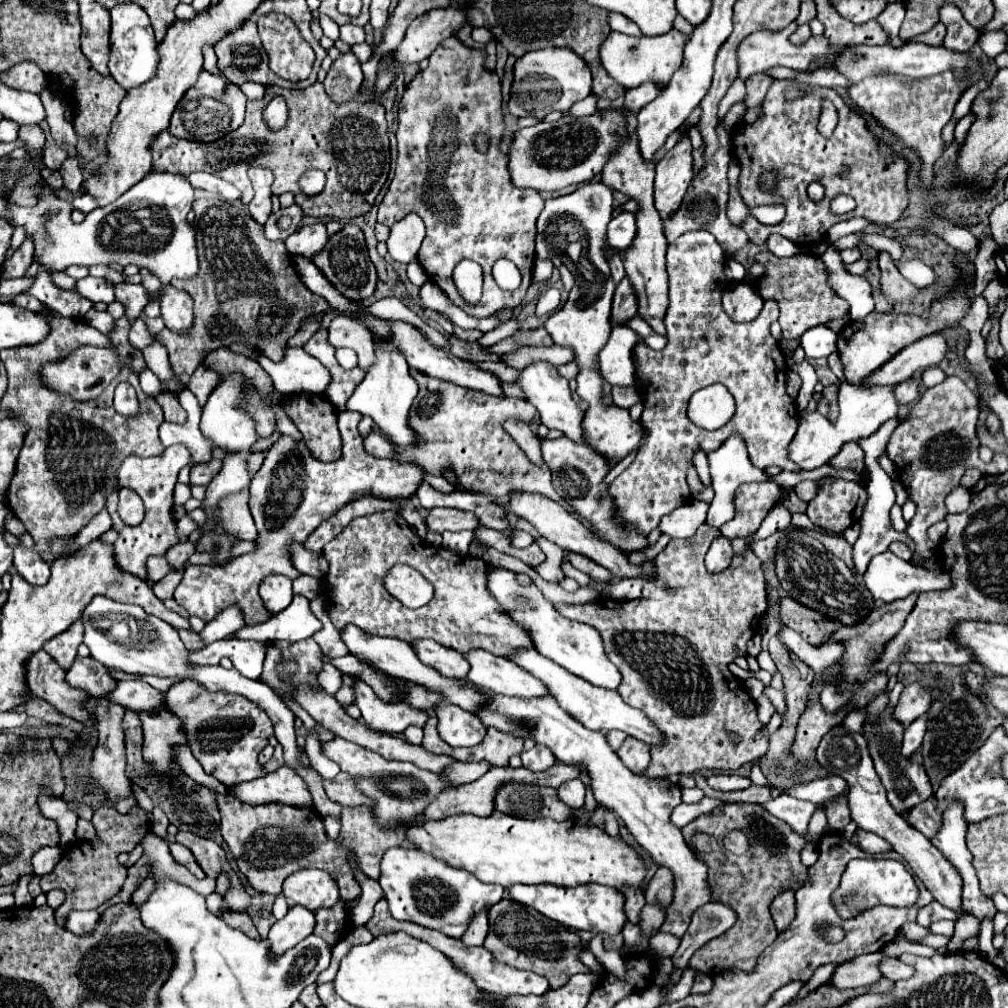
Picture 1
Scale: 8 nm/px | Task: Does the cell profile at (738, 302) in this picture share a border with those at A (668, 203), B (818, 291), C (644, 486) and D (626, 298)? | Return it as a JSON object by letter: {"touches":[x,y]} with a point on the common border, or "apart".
{"A":"apart","B":{"touches":[757,292]},"C":{"touches":[729,315]},"D":"apart"}

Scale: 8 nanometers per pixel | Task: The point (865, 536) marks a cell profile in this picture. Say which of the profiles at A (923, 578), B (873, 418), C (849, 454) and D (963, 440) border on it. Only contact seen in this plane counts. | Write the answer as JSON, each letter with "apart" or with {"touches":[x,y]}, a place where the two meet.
{"A":{"touches":[871,559]},"B":{"touches":[876,429]},"C":{"touches":[863,453]},"D":{"touches":[915,546]}}

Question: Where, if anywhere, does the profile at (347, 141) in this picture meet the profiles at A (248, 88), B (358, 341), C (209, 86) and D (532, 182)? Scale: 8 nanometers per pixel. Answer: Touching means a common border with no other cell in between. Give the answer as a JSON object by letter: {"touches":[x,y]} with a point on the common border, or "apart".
{"A":{"touches":[258,98]},"B":"apart","C":{"touches":[217,138]},"D":"apart"}

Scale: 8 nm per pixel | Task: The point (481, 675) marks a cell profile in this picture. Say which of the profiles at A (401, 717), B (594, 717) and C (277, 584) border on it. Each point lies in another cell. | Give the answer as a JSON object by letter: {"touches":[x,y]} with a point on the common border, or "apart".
{"A":"apart","B":{"touches":[528,672]},"C":"apart"}

